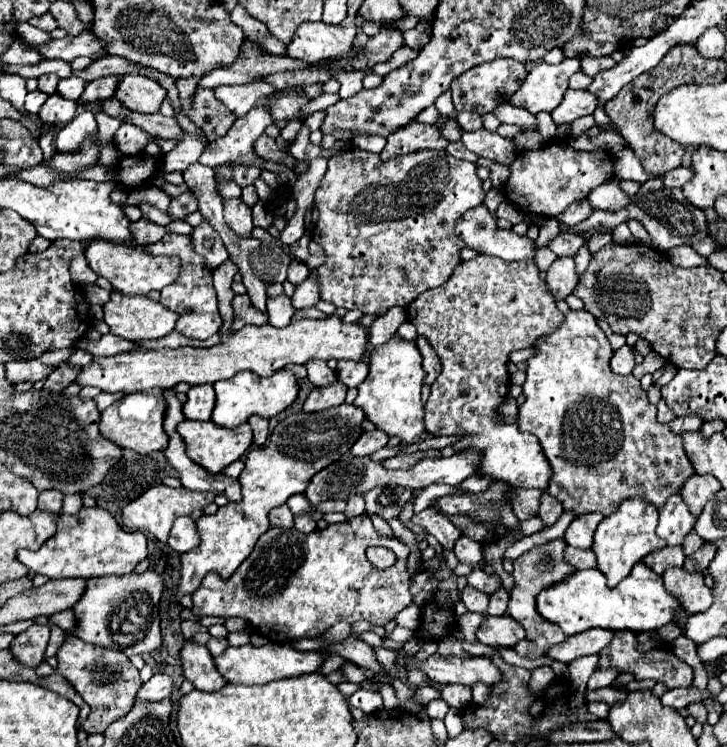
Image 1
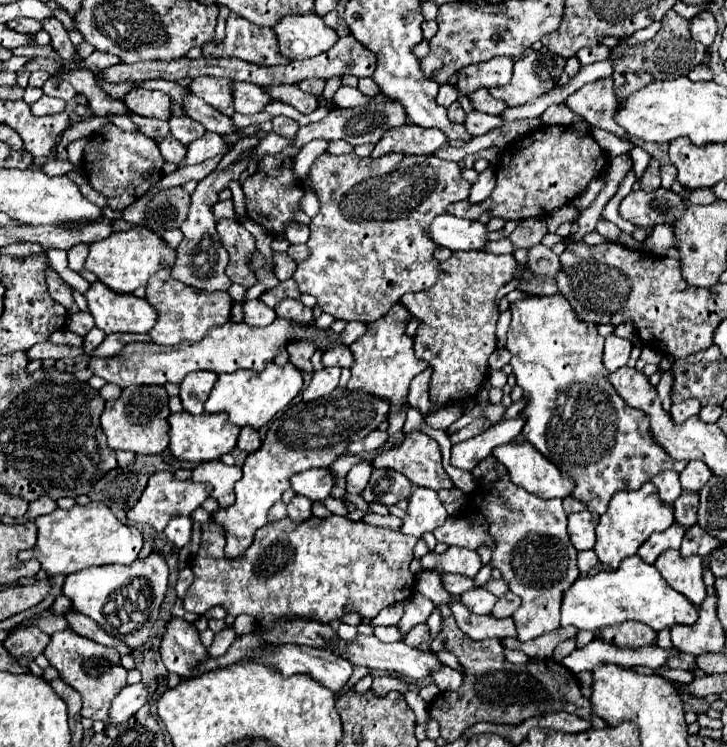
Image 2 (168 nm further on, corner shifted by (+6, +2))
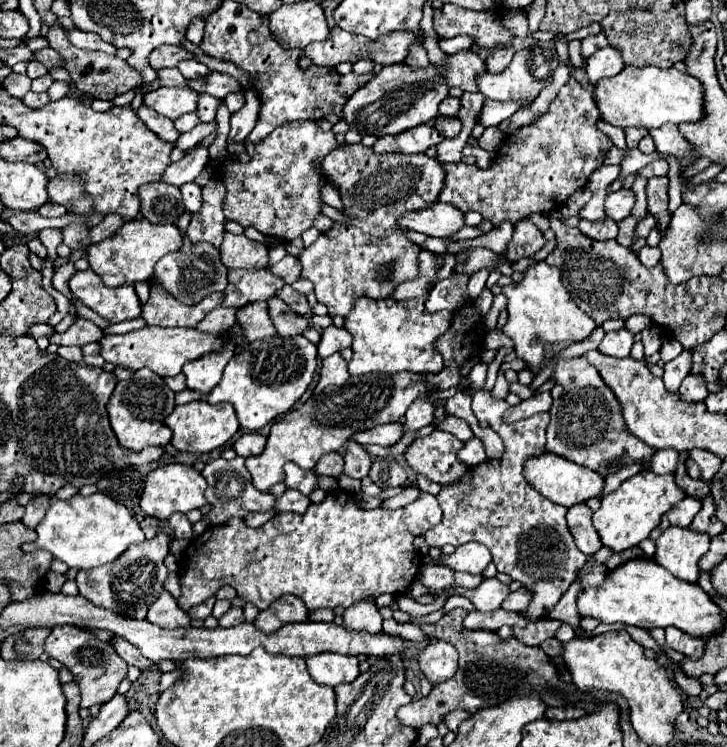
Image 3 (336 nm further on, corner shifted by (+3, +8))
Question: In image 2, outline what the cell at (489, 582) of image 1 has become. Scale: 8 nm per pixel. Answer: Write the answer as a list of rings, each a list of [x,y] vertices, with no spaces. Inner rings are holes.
[[[443,575],[441,577],[441,585],[451,593],[451,595],[461,595],[463,591],[473,587],[473,581],[465,575]]]

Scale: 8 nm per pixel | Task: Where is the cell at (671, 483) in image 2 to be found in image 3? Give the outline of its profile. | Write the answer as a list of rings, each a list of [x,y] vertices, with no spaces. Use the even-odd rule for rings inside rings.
[[[660,449],[656,451],[656,457],[652,459],[652,471],[656,475],[666,475],[666,473],[676,473],[680,459],[674,449]]]

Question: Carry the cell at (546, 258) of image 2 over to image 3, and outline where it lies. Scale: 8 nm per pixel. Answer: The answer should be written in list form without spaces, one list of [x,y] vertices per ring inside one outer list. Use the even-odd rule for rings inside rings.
[[[518,221],[514,225],[514,237],[508,245],[508,259],[518,261],[522,257],[532,257],[546,245],[544,235],[538,231],[538,227],[530,221]]]

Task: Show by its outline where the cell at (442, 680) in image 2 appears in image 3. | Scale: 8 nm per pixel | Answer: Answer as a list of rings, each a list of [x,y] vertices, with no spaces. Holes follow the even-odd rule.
[[[430,641],[418,655],[422,673],[430,683],[448,681],[458,669],[458,653],[450,643]]]

